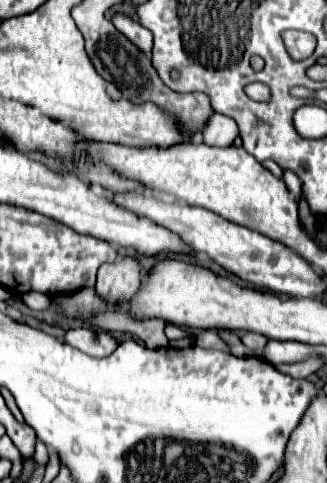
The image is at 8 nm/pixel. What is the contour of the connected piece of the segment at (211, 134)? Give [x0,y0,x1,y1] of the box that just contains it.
[204,113,238,147]

